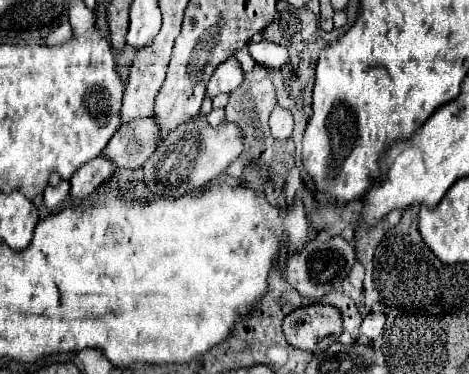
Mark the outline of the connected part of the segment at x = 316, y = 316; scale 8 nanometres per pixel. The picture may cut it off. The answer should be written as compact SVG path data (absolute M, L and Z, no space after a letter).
M310 305L286 315L282 327L286 341L294 349L318 353L342 335L342 315L330 305Z

